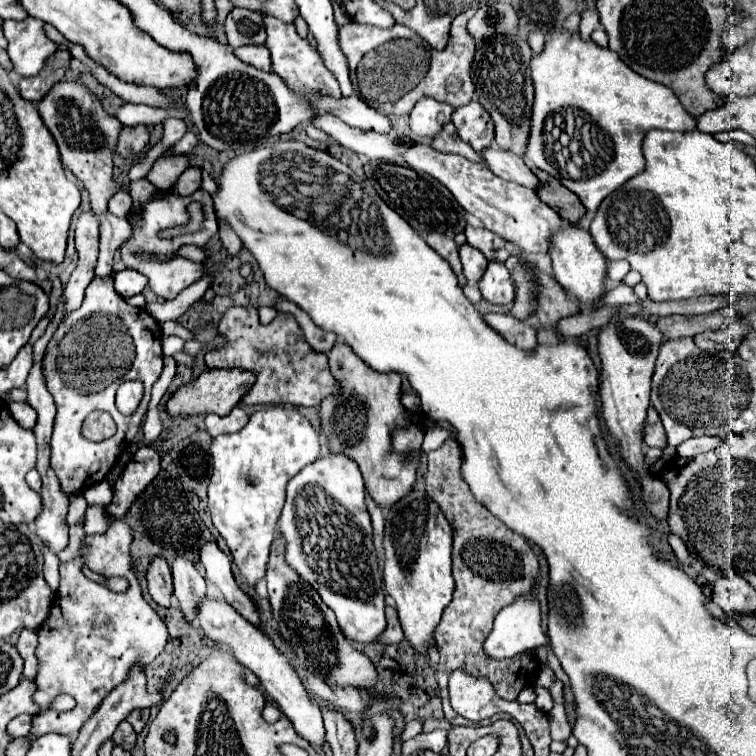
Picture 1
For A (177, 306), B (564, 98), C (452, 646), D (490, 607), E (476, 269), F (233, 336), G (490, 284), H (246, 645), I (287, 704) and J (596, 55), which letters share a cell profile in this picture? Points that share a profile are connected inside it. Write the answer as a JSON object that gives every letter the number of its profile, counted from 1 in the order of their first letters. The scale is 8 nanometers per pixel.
{"A":1,"B":2,"C":3,"D":3,"E":4,"F":5,"G":6,"H":7,"I":7,"J":2}

